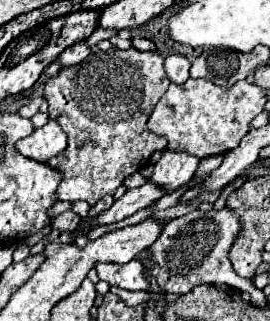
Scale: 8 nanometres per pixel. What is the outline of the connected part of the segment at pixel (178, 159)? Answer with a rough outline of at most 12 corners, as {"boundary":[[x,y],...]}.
{"boundary":[[164,150],[150,182],[166,194],[194,178],[200,158]]}

